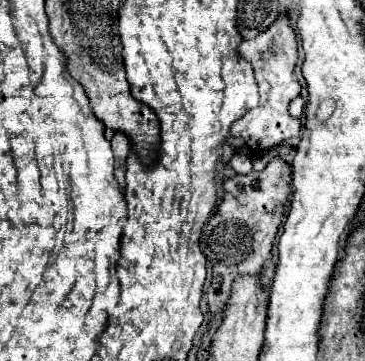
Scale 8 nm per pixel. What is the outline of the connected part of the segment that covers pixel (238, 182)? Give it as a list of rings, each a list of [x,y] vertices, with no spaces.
[[[273,157],[265,171],[235,175],[223,183],[223,199],[203,229],[201,251],[213,267],[207,299],[211,311],[223,311],[231,295],[235,275],[259,273],[271,257],[273,239],[285,215],[285,203],[291,195],[291,163],[283,157]]]

